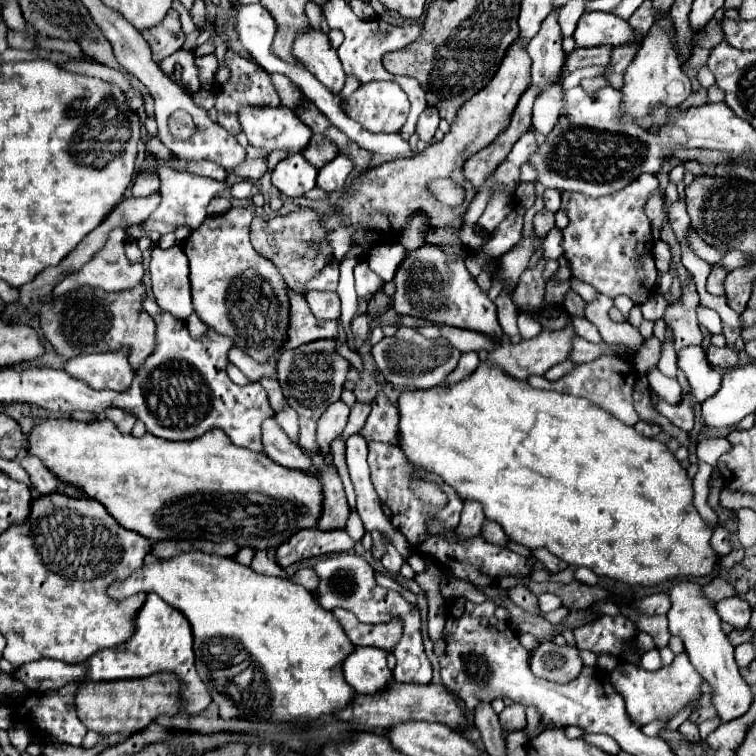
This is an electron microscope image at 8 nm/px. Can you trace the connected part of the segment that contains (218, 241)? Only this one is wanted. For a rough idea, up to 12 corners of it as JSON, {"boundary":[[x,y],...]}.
{"boundary":[[251,207],[185,241],[195,313],[257,363],[289,327],[285,281]]}

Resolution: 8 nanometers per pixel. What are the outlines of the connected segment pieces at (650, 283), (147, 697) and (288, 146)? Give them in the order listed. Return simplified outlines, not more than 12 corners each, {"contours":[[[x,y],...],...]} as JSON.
{"contours":[[[659,187],[561,191],[571,275],[643,305],[657,283],[643,205]],[[171,673],[89,681],[75,691],[83,725],[129,737],[177,715]],[[243,107],[249,145],[301,153],[311,129],[287,107]]]}

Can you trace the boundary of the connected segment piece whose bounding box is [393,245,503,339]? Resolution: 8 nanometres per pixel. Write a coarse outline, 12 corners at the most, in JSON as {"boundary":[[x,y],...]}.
{"boundary":[[409,251],[393,309],[503,335],[463,257]]}

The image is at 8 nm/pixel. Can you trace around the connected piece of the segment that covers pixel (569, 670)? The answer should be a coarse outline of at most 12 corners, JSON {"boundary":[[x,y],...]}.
{"boundary":[[543,643],[531,657],[533,675],[573,681],[583,661],[569,645]]}

